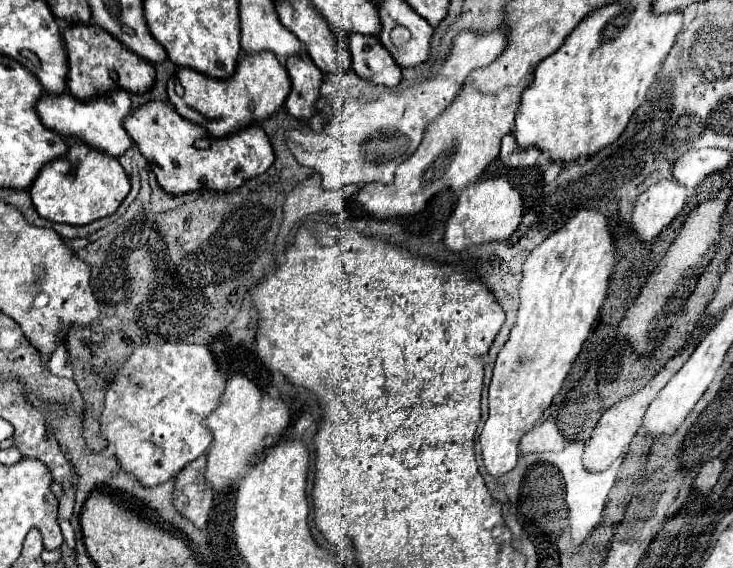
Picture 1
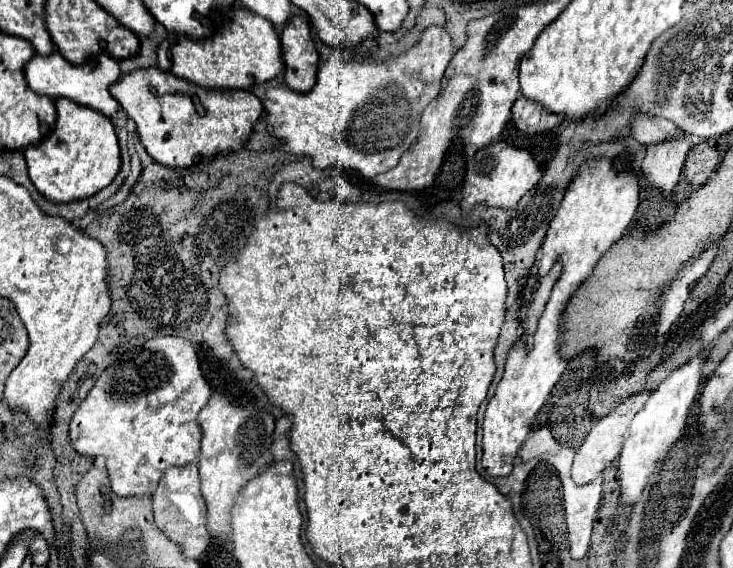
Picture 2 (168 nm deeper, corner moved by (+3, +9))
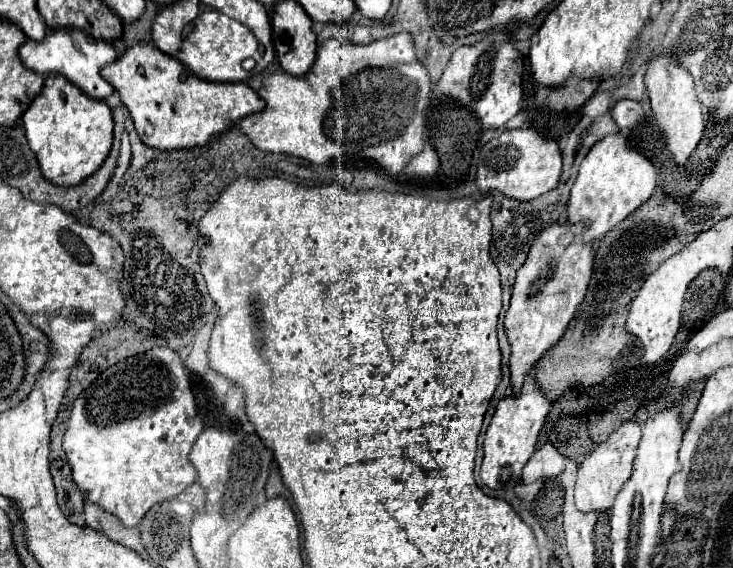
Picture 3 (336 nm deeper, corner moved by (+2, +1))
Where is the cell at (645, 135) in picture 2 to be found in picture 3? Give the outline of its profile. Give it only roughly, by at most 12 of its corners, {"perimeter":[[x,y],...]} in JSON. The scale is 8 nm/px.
{"perimeter":[[616,101],[612,119],[622,131],[632,129],[644,113],[638,101]]}

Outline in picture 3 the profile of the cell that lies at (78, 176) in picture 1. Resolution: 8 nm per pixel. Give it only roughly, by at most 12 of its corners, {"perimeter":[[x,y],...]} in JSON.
{"perimeter":[[58,73],[20,119],[44,177],[78,185],[112,147],[106,101]]}

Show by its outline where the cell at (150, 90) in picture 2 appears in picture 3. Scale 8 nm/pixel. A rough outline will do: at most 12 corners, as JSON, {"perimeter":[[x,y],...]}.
{"perimeter":[[152,43],[102,77],[140,139],[206,145],[264,107],[246,83],[214,83]]}

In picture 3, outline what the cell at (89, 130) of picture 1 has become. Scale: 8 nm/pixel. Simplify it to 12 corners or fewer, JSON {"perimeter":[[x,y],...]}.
{"perimeter":[[82,29],[26,39],[28,69],[62,73],[88,97],[114,91],[100,75],[116,59],[112,43]]}

